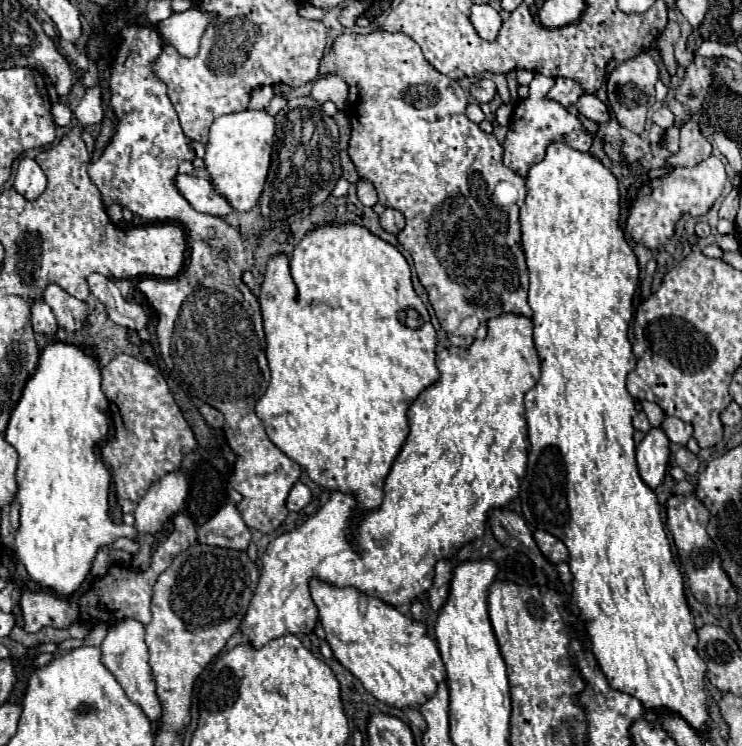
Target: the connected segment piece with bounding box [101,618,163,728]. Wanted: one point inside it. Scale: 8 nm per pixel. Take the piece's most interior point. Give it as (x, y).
(123, 652)

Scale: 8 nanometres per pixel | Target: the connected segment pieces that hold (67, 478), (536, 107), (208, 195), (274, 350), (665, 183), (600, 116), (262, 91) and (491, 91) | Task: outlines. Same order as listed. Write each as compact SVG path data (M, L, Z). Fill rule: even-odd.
M49 344L41 352L37 370L25 384L23 396L11 414L5 440L19 452L15 498L21 504L21 526L15 532L11 554L35 584L57 596L71 596L81 588L99 548L113 544L121 536L135 538L133 525L119 527L109 518L107 496L111 474L97 454L97 446L105 440L107 432L107 398L101 392L101 368L97 360L73 344Z
M535 74L533 82L529 84L529 96L519 100L511 116L509 132L503 142L503 164L523 178L527 178L527 172L533 164L545 158L545 150L553 142L565 142L567 146L573 146L575 150L581 150L581 152L589 152L593 144L593 136L583 128L581 120L571 112L567 112L567 108L561 106L559 102L549 100L547 94L553 88L553 84L555 84L553 78Z
M177 174L173 184L177 186L179 194L197 210L197 212L207 212L211 216L227 216L233 208L229 202L217 194L211 186L209 180L197 178L193 174Z
M323 222L317 228L309 230L301 238L301 242L293 250L291 262L285 254L273 254L269 258L267 270L265 270L265 280L263 280L261 292L259 292L259 304L271 380L265 396L257 402L255 410L257 410L257 416L263 420L267 436L281 452L285 452L291 460L299 462L307 470L307 474L311 476L311 480L315 484L323 486L325 490L341 490L341 492L353 494L357 500L359 512L377 508L383 500L383 482L391 470L395 456L399 454L399 450L405 444L405 438L409 434L407 410L417 400L417 396L425 388L429 388L433 382L437 382L437 378L439 378L439 370L435 366L435 344L437 344L435 328L431 324L425 304L421 302L421 298L415 294L415 290L411 286L411 270L409 270L405 256L393 244L389 244L389 242L381 240L379 236L371 234L369 230L365 230L365 226L359 226L355 222L345 222L345 224Z
M709 156L693 168L673 168L669 174L655 178L653 184L645 184L639 188L637 198L625 220L627 234L649 250L661 250L665 242L675 234L675 224L683 214L699 218L709 212L709 208L721 196L725 180L725 166L717 156Z
M585 94L585 96L581 96L579 102L577 102L577 108L579 108L581 114L585 114L587 118L591 118L591 120L597 122L597 124L603 124L603 122L609 120L609 110L607 110L607 106L605 106L595 94Z
M261 86L261 88L257 88L257 90L251 94L249 108L251 108L251 110L263 110L263 108L271 102L273 96L275 96L275 90L273 90L271 86Z
M475 80L473 86L471 86L471 96L481 104L481 102L491 102L493 96L495 96L497 88L491 80Z

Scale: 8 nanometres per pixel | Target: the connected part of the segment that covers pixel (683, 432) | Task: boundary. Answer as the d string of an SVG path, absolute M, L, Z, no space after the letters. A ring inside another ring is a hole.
M667 416L661 424L663 432L667 434L667 438L673 442L673 444L681 444L685 446L687 440L693 436L693 426L679 420L679 418L673 418L673 416Z

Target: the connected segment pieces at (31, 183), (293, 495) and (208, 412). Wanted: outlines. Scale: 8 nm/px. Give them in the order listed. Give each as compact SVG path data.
M23 158L17 166L13 188L27 200L35 200L37 196L43 194L45 186L47 186L47 178L41 166L33 158Z
M297 482L297 484L291 488L291 492L289 492L287 510L291 510L291 512L301 512L309 502L311 502L311 490L309 490L303 482Z
M203 404L203 406L199 408L199 412L201 412L201 416L205 418L205 422L207 422L209 426L213 426L213 428L223 428L223 414L221 414L219 410L215 410L215 408L209 406L209 404Z

